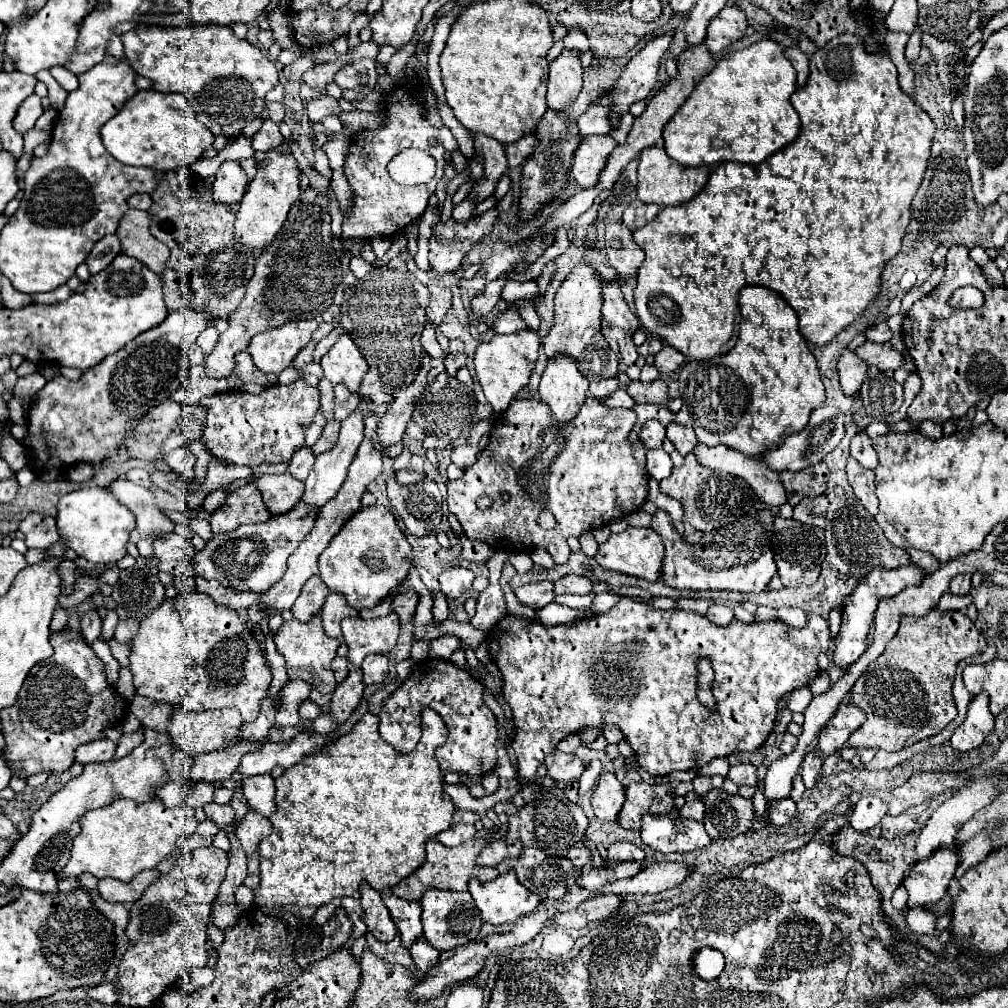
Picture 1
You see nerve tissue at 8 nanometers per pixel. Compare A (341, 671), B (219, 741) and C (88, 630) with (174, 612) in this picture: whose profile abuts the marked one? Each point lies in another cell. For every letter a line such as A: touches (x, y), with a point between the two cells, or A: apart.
A: apart
B: touches (211, 708)
C: apart

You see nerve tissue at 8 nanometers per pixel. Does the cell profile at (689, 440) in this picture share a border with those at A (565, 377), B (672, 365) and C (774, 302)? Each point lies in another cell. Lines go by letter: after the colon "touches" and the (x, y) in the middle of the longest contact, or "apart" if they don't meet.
A: apart
B: apart
C: touches (689, 426)

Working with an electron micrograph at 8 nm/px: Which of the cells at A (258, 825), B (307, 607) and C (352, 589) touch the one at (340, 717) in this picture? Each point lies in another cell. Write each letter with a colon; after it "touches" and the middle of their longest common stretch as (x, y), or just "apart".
A: apart
B: apart
C: apart

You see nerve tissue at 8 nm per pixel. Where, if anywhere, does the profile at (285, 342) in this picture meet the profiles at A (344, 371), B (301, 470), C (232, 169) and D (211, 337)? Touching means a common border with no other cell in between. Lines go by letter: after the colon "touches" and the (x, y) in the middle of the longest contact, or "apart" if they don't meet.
A: apart
B: apart
C: apart
D: apart

